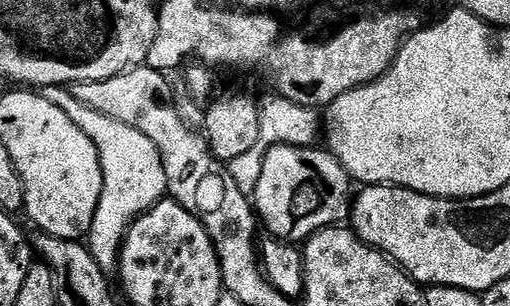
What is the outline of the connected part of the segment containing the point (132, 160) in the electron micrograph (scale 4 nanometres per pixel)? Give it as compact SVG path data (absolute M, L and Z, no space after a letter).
M47 85L44 86L43 96L59 106L87 134L91 143L97 145L97 154L101 160L102 191L87 244L91 255L95 255L101 268L106 271L112 270L117 264L121 243L125 239L125 230L140 213L147 212L154 203L166 196L161 156L155 143L151 143L151 139L143 135L143 131L139 131L127 121L108 117L92 109L90 105L77 101L68 88Z

